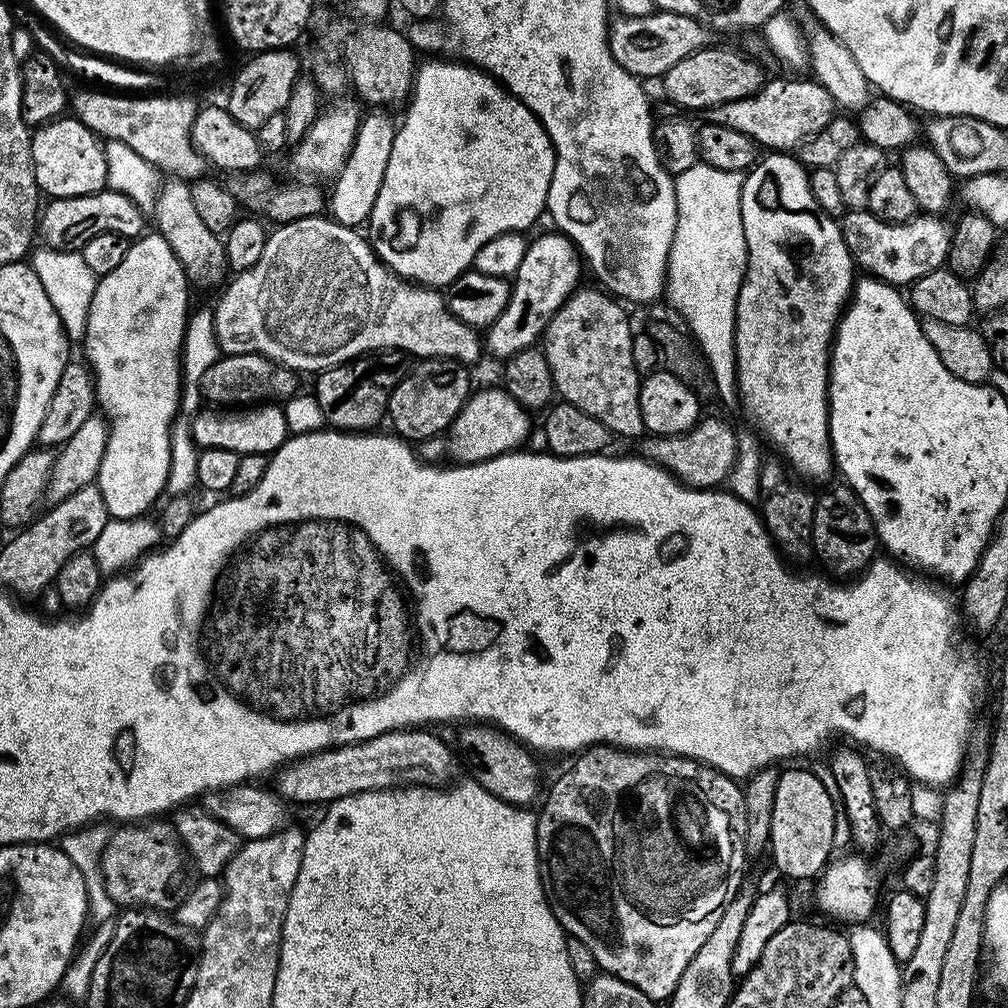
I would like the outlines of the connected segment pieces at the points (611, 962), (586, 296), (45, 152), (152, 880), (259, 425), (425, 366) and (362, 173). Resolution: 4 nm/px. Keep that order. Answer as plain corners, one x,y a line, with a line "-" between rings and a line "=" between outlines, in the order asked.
594,744
584,749
573,760
576,761
549,788
547,785
546,795
543,797
544,805
542,800
536,818
536,849
541,856
540,877
548,905
568,936
578,938
578,942
586,942
601,973
622,978
622,982
630,982
630,986
642,990
642,994
652,1000
667,1001
678,986
678,978
682,978
682,970
690,966
690,958
694,958
694,954
698,954
698,949
702,947
702,942
710,938
714,926
718,926
718,918
722,918
724,908
741,887
740,871
743,870
744,864
746,865
746,810
743,787
732,777
711,768
709,764
699,764
698,761
685,756
661,754
651,750
629,750
614,748
610,744
=
577,287
576,291
569,296
563,306
560,307
552,316
547,328
544,329
542,337
542,351
546,362
550,366
550,374
552,375
552,387
555,395
561,401
570,406
578,406
578,410
583,410
585,414
590,414
590,418
598,418
598,422
602,422
602,426
609,428
617,437
620,436
640,436
645,435
644,423
642,422
642,410
640,409
640,381
642,372
636,369
636,348
632,345
632,324
628,321
628,316
624,313
625,305
619,299
613,298
607,291
596,288
=
57,118
41,124
31,133
34,174
45,197
61,200
104,191
108,163
101,137
75,118
=
128,822
117,827
105,844
100,870
106,893
116,906
160,906
179,882
184,864
186,868
186,853
171,823
=
276,402
240,406
235,410
221,410
216,406
205,409
205,412
198,413
192,420
192,436
200,448
234,450
240,456
271,454
281,448
290,435
283,407
=
441,356
424,358
416,369
409,371
394,386
388,399
387,419
392,419
391,431
400,439
409,442
428,440
431,436
445,433
451,427
452,420
462,410
468,400
469,369
459,360
447,360
=
373,109
372,114
368,113
361,119
359,124
358,134
355,136
354,146
351,148
351,154
349,154
347,161
343,166
343,170
339,173
332,186
334,186
332,192
328,198
328,210
331,217
342,225
348,227
361,227
368,221
368,217
371,216
373,210
373,204
377,200
378,190
381,189
383,175
386,172
386,165
390,160
390,152
393,150
393,142
396,138
397,123
396,120
384,113
383,109

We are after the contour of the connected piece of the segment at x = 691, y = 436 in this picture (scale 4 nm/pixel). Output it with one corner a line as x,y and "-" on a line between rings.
712,416
701,419
697,427
689,432
673,436
649,435
643,441
643,459
664,468
687,488
715,489
722,481
727,481
736,464
737,429
732,429
724,420

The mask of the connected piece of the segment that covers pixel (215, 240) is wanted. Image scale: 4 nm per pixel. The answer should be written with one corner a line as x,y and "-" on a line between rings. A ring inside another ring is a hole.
167,177
157,193
152,211
158,226
157,233
166,238
167,244
174,250
189,283
196,287
210,286
218,281
218,273
225,271
227,265
224,244
219,235
210,230
198,215
198,210
194,207
191,185
179,177

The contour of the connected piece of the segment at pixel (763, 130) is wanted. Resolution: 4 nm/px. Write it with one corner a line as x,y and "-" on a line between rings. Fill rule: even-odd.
815,78
808,80
772,80
746,98
738,102
726,102
707,109
706,120
709,124
730,126
739,130
764,150
788,152
800,147
804,141
821,132
837,111
831,94

